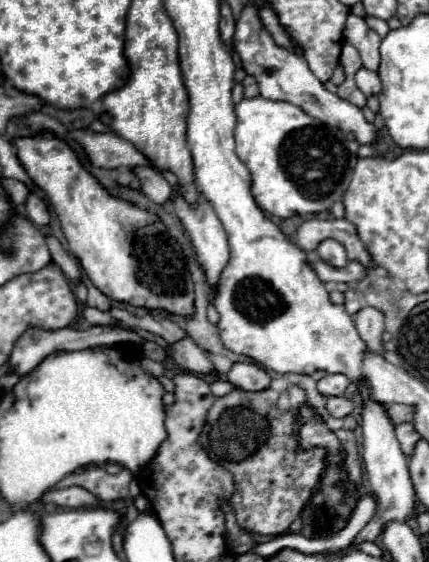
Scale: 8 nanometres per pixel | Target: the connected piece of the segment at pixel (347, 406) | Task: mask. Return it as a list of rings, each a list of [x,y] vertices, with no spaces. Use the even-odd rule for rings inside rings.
[[[330,396],[328,398],[328,402],[326,402],[326,408],[328,408],[328,412],[334,416],[334,418],[344,418],[344,416],[348,416],[350,412],[352,412],[352,402],[348,400],[348,398],[344,398],[344,396]]]

